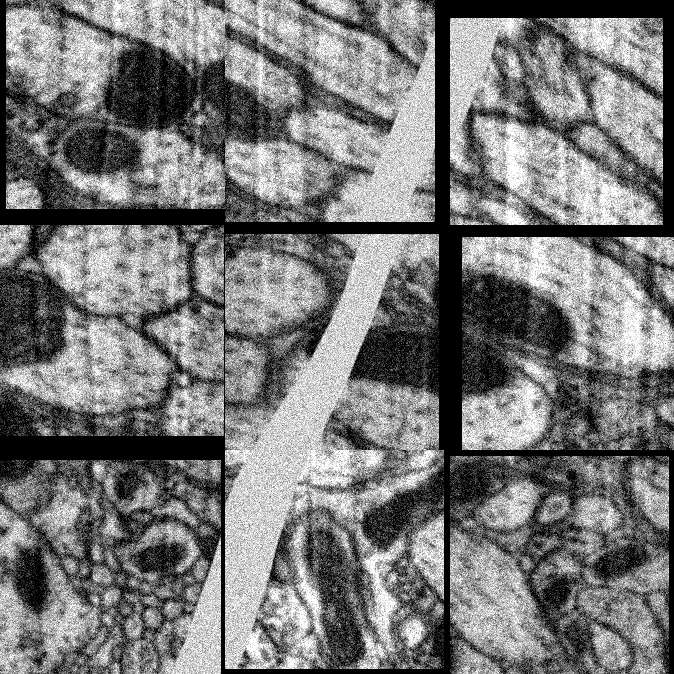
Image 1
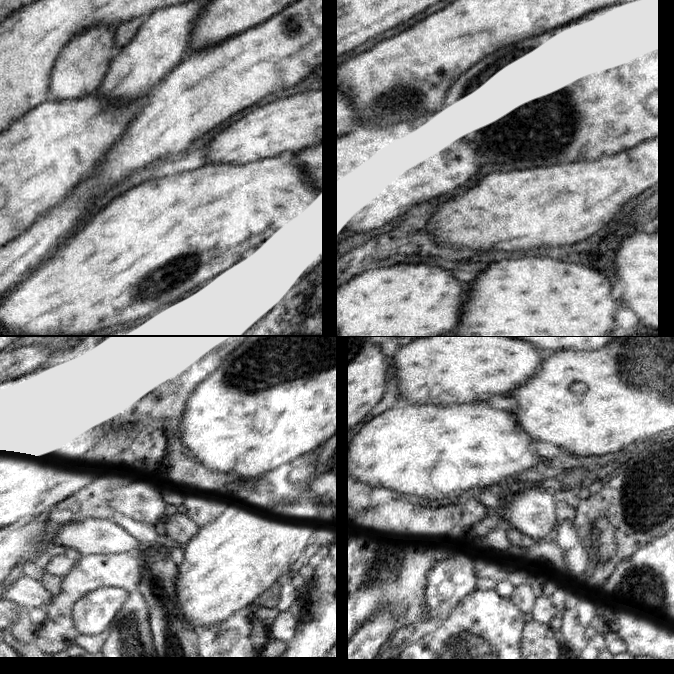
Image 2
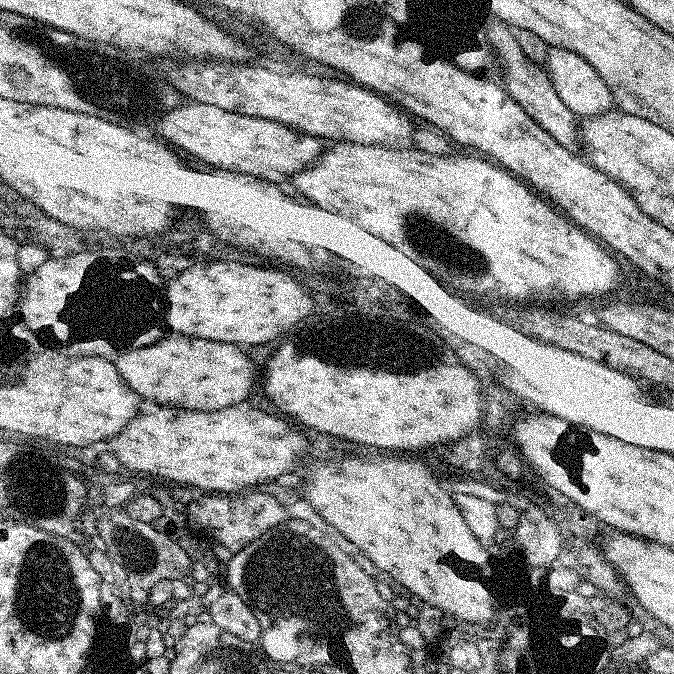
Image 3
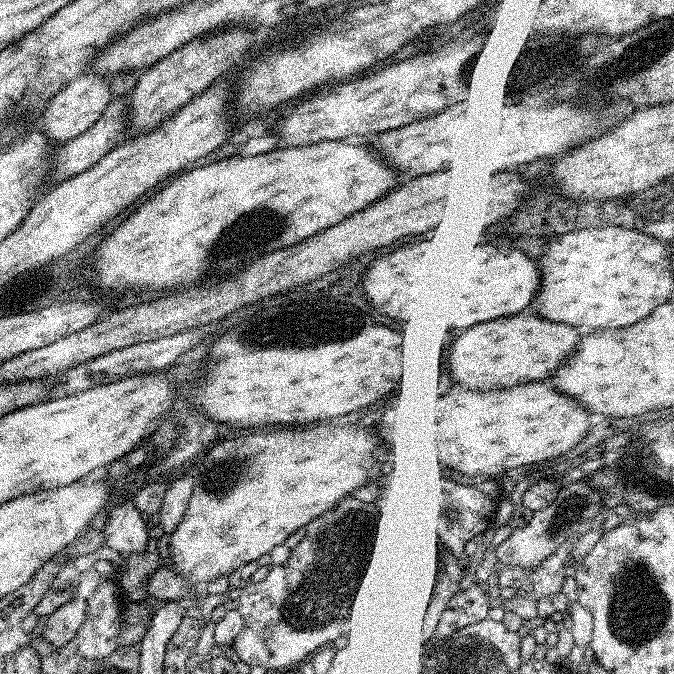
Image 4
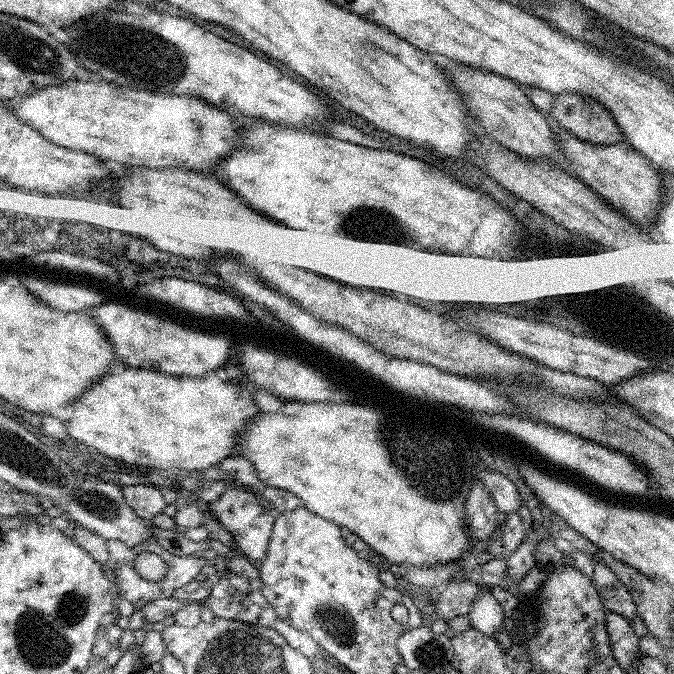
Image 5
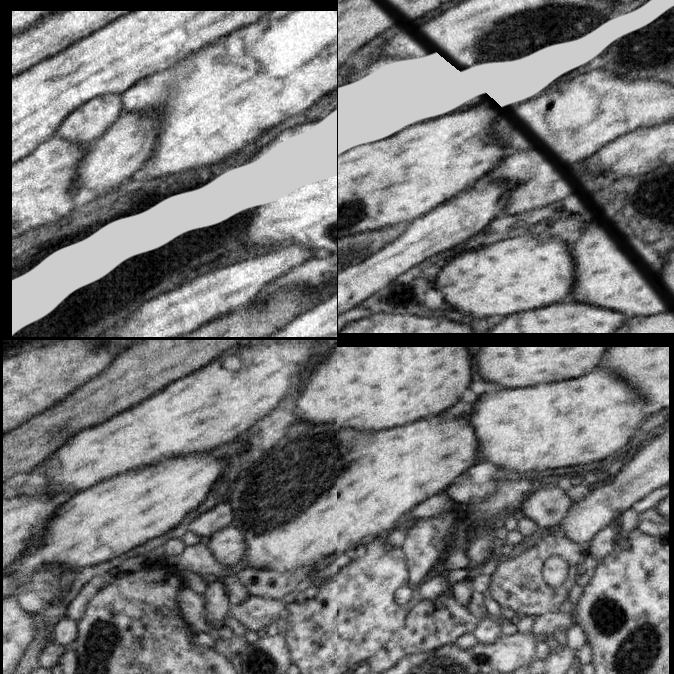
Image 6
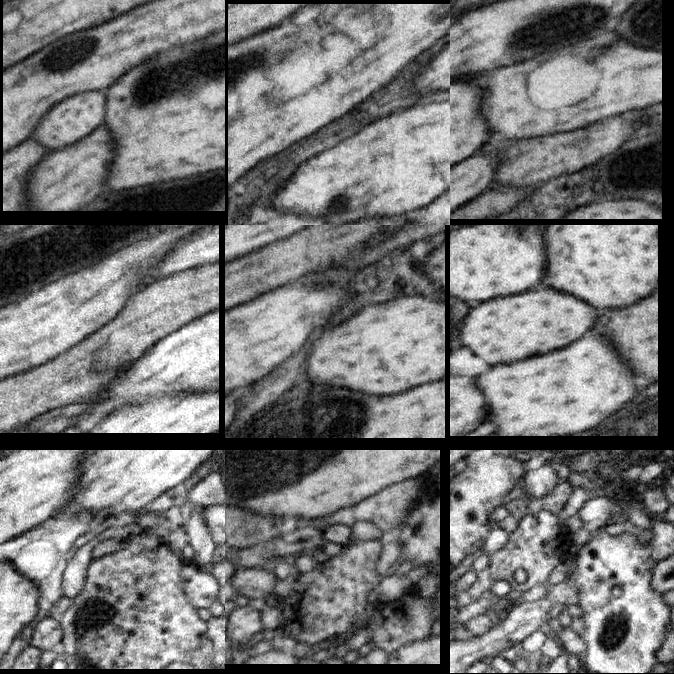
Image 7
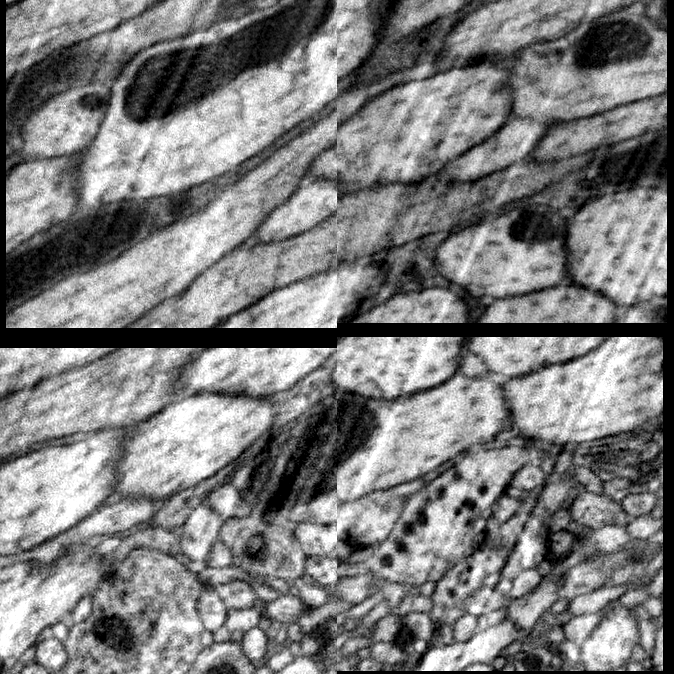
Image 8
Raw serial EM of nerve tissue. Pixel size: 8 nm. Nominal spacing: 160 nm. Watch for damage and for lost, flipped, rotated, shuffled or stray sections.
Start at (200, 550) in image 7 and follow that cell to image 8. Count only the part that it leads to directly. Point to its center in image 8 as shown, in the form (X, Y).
(200, 532)

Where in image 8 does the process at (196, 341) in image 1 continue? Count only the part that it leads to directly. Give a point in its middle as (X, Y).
(517, 343)

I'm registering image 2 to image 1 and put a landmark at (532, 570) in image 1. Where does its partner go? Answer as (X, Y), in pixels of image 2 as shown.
(176, 547)

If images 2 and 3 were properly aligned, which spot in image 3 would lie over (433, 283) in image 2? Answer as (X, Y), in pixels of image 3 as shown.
(217, 283)

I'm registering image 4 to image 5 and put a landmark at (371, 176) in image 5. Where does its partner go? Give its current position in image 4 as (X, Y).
(277, 171)

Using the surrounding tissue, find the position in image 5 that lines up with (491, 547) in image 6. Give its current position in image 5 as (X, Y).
(195, 535)

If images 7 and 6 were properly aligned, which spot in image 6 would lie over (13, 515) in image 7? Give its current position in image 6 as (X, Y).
(27, 539)

